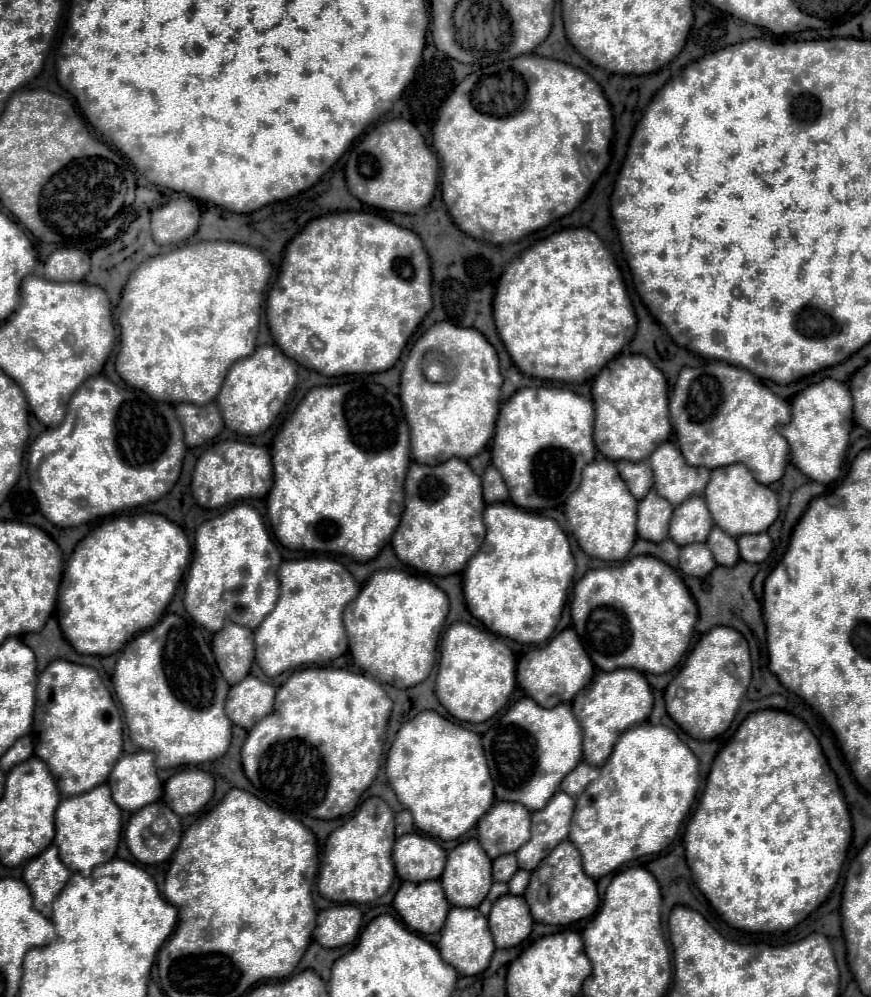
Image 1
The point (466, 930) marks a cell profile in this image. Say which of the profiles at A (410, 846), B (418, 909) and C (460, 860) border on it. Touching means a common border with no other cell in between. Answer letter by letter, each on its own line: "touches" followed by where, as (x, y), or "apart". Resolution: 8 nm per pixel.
A: apart
B: touches (445, 920)
C: touches (465, 907)

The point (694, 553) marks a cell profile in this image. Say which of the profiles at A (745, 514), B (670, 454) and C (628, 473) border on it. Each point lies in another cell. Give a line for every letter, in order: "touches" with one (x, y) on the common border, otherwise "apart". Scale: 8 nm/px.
A: apart
B: apart
C: apart

